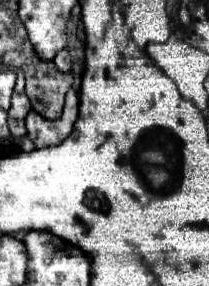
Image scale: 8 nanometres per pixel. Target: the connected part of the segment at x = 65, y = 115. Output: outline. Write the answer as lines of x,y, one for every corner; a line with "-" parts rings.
70,91
60,119
48,121
40,117
36,111
30,111
26,115
26,131
36,147
56,145
56,143
62,143
70,135
76,117
78,117
78,97
74,91

